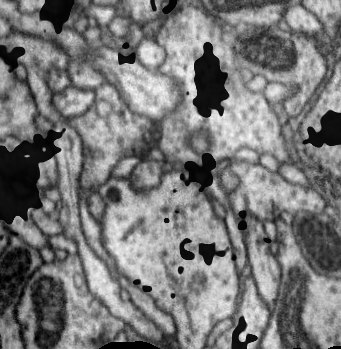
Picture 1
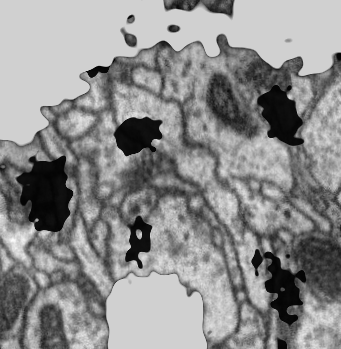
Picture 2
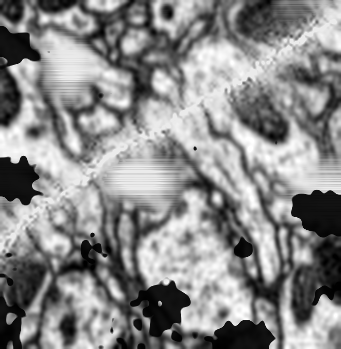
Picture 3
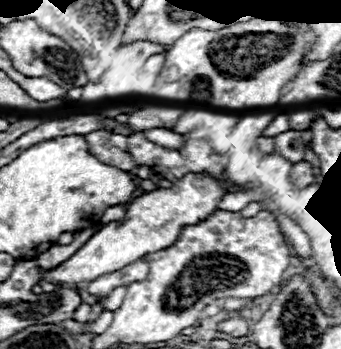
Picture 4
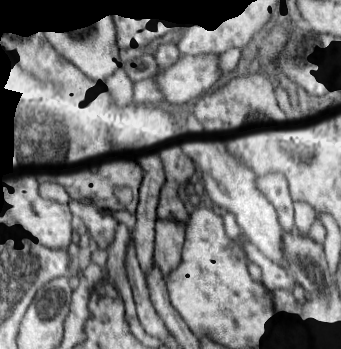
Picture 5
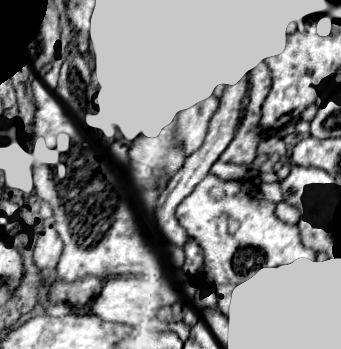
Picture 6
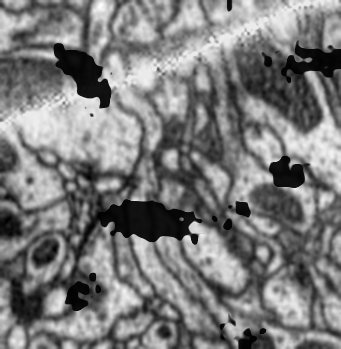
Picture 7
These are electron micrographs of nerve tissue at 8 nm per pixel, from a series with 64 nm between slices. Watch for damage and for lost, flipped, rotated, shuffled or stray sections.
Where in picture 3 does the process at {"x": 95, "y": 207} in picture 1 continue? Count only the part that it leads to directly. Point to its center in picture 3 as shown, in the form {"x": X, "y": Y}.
{"x": 126, "y": 228}

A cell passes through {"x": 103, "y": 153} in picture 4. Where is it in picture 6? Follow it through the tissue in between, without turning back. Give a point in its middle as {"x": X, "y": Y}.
{"x": 191, "y": 130}

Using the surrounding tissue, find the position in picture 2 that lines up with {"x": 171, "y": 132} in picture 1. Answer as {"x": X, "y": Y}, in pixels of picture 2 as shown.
{"x": 167, "y": 155}

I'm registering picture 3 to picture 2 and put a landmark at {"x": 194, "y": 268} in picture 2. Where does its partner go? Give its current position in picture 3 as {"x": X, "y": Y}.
{"x": 211, "y": 262}

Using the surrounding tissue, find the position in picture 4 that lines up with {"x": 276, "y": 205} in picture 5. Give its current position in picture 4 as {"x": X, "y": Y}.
{"x": 122, "y": 269}

